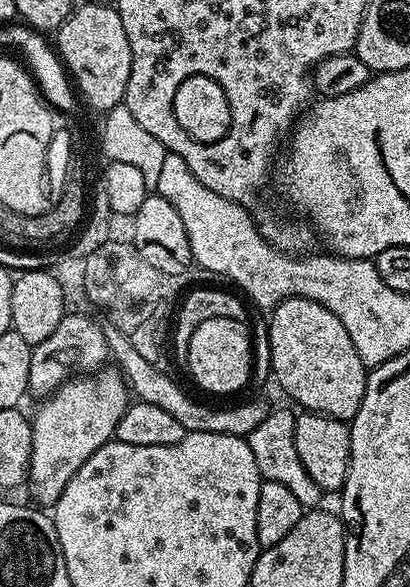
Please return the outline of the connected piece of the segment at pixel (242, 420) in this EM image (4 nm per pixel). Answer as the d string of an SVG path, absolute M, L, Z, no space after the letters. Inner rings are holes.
M110 324L105 325L104 335L108 341L111 361L114 363L115 369L123 374L129 391L139 401L146 404L158 404L158 408L170 412L170 416L174 416L174 420L178 420L178 424L182 424L182 428L186 432L218 432L242 438L250 432L254 432L254 428L258 428L258 424L262 424L262 420L266 420L270 409L269 403L244 402L241 406L224 406L221 410L215 410L214 407L207 406L206 403L199 402L196 398L191 398L170 375L163 374L159 370L161 367L157 363L143 358L134 349L134 344L130 344L130 340L126 340L126 336L122 336L122 332L118 332L118 328L114 328Z

